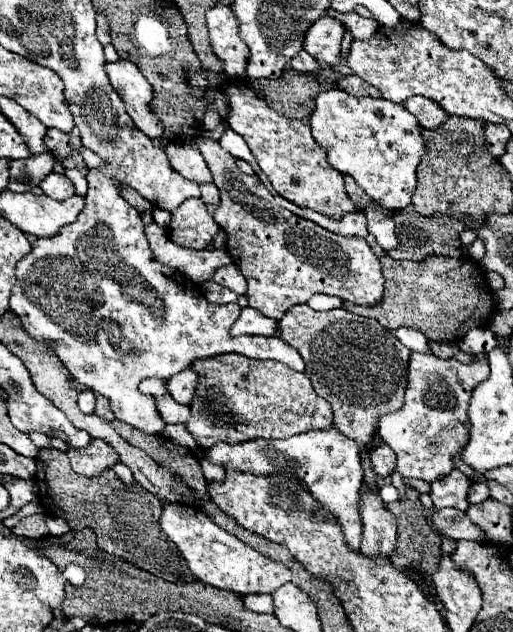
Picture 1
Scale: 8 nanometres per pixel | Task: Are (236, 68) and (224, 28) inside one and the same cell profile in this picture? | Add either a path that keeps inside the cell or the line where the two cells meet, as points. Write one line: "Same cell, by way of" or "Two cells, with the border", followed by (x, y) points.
Same cell, by way of (240, 46)

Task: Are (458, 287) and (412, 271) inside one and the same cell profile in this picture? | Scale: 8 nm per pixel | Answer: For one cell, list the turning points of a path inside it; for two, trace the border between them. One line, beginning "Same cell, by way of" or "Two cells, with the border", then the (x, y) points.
Same cell, by way of (425, 272)

